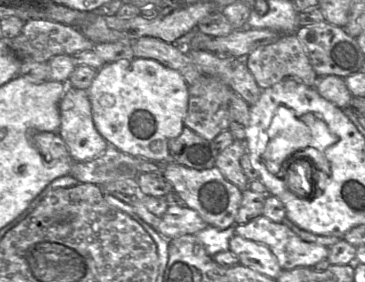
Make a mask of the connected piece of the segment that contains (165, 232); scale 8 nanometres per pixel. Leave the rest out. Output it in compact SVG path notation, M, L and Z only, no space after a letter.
M186 205L168 206L156 231L169 241L185 234L196 234L208 226L196 211Z

